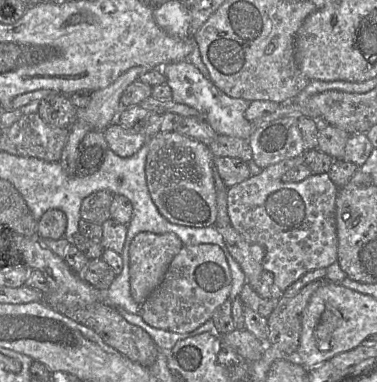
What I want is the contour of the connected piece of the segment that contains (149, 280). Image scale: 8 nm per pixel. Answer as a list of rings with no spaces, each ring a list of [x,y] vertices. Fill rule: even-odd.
[[[140,232],[129,248],[130,292],[142,305],[161,284],[173,258],[184,247],[174,233]]]

